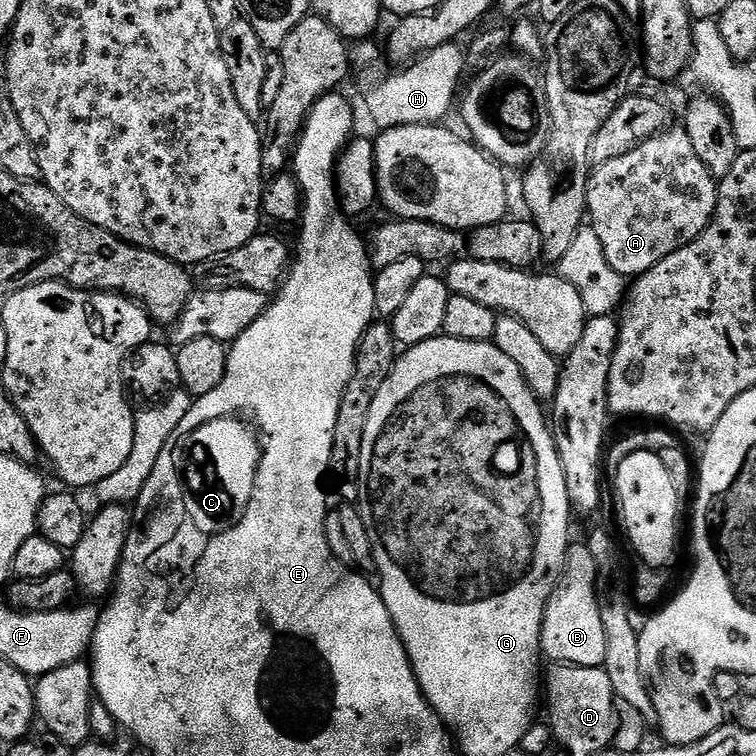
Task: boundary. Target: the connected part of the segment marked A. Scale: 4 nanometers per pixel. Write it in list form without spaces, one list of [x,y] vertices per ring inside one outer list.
[[[669,126],[663,132],[658,132],[646,142],[642,142],[634,150],[622,154],[622,158],[610,158],[610,162],[595,165],[594,171],[588,176],[586,216],[590,221],[590,226],[598,234],[598,238],[602,238],[602,250],[606,250],[606,260],[610,262],[610,266],[614,266],[614,270],[618,270],[620,276],[635,278],[644,272],[649,272],[654,266],[658,266],[658,262],[662,262],[662,258],[670,258],[670,254],[674,254],[674,250],[682,250],[682,246],[694,242],[704,233],[706,226],[712,221],[712,215],[716,209],[717,187],[717,177],[712,176],[710,170],[706,170],[706,166],[702,166],[702,158],[698,158],[698,154],[694,154],[694,146],[690,143],[690,134],[683,126],[676,126],[676,128]]]

